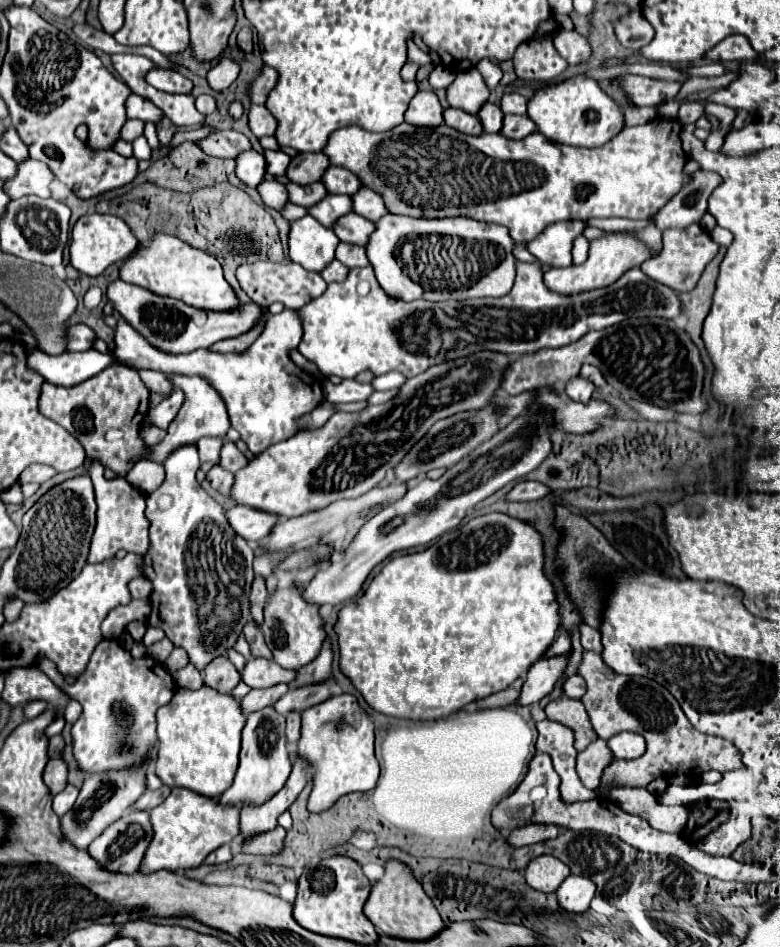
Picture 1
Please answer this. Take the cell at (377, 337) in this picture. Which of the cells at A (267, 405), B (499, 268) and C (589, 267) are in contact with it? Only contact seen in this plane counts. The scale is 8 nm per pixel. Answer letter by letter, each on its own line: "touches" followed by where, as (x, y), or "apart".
A: touches (300, 327)
B: touches (440, 301)
C: touches (586, 290)

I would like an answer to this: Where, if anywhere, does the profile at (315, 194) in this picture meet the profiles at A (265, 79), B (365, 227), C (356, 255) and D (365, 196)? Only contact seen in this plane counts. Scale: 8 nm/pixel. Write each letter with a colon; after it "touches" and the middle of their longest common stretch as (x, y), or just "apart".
A: apart
B: apart
C: apart
D: apart

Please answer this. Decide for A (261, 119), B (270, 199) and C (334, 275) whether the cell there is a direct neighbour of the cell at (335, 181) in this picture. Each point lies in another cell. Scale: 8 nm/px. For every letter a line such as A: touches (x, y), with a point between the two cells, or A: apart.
A: apart
B: apart
C: apart

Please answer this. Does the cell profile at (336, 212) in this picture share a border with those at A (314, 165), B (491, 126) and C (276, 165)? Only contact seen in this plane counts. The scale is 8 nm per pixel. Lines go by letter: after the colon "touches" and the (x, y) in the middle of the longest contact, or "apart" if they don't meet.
A: apart
B: apart
C: apart

